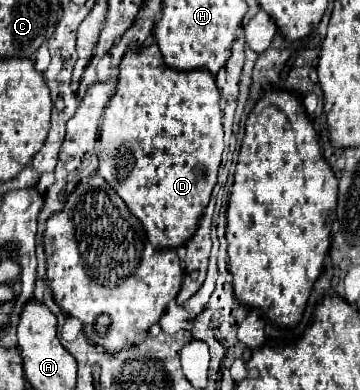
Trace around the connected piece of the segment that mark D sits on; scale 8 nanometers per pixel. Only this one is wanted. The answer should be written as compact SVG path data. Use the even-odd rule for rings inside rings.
M156 43L136 51L128 49L118 69L116 91L110 97L102 119L98 175L104 177L112 189L116 189L128 209L142 221L152 245L160 249L176 249L196 231L198 219L204 213L216 185L224 151L220 93L212 73L206 69L176 71L168 67Z

